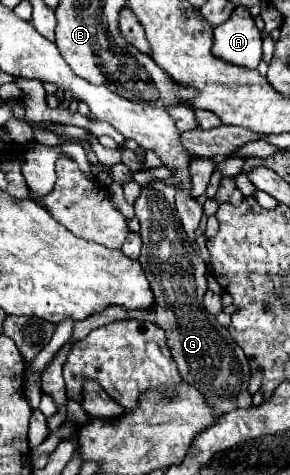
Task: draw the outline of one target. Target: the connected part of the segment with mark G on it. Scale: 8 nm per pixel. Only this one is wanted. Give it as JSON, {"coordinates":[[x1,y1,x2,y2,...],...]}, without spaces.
{"coordinates":[[151,181,147,187,141,189,141,195,135,201,135,213,137,213,139,223,141,223,139,235,141,235,141,241,143,241,139,261,141,261,143,269,147,269,147,277,149,277,151,291,153,291,153,297,155,297,151,309,127,311,127,309,121,309,121,307,107,307,105,311,97,313,97,315,91,315,83,321,75,321,75,331,73,331,71,341,79,341,85,335,89,335,89,331,93,331,95,327,101,327,101,325,107,325,107,323,113,323,113,321,119,321,119,319,141,319,141,321,157,323,167,333,167,345,169,345,171,355,173,355,173,359,179,367,183,381,195,385,205,395,207,403,215,409,217,415,229,413,229,411,239,409,239,407,247,409,247,407,251,407,251,395,247,393,247,385,249,385,249,379,251,379,249,363,247,363,241,347,229,335,227,327,221,327,215,321,215,315,209,315,203,309,203,295,207,291,205,277,207,277,209,271,207,271,205,263,201,261,201,257,191,247,187,235,183,235,183,227,179,225,179,215,175,213,175,193,177,191,175,191,173,185,167,185,165,181]]}

